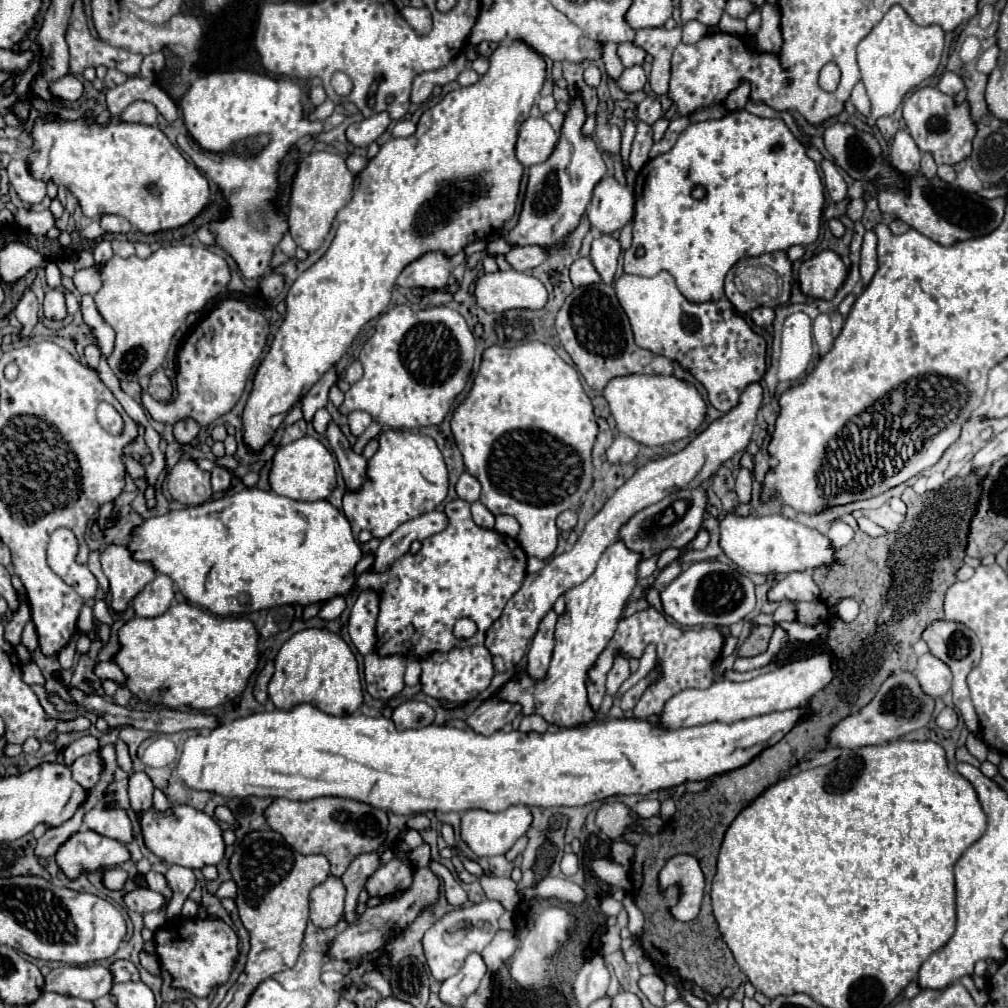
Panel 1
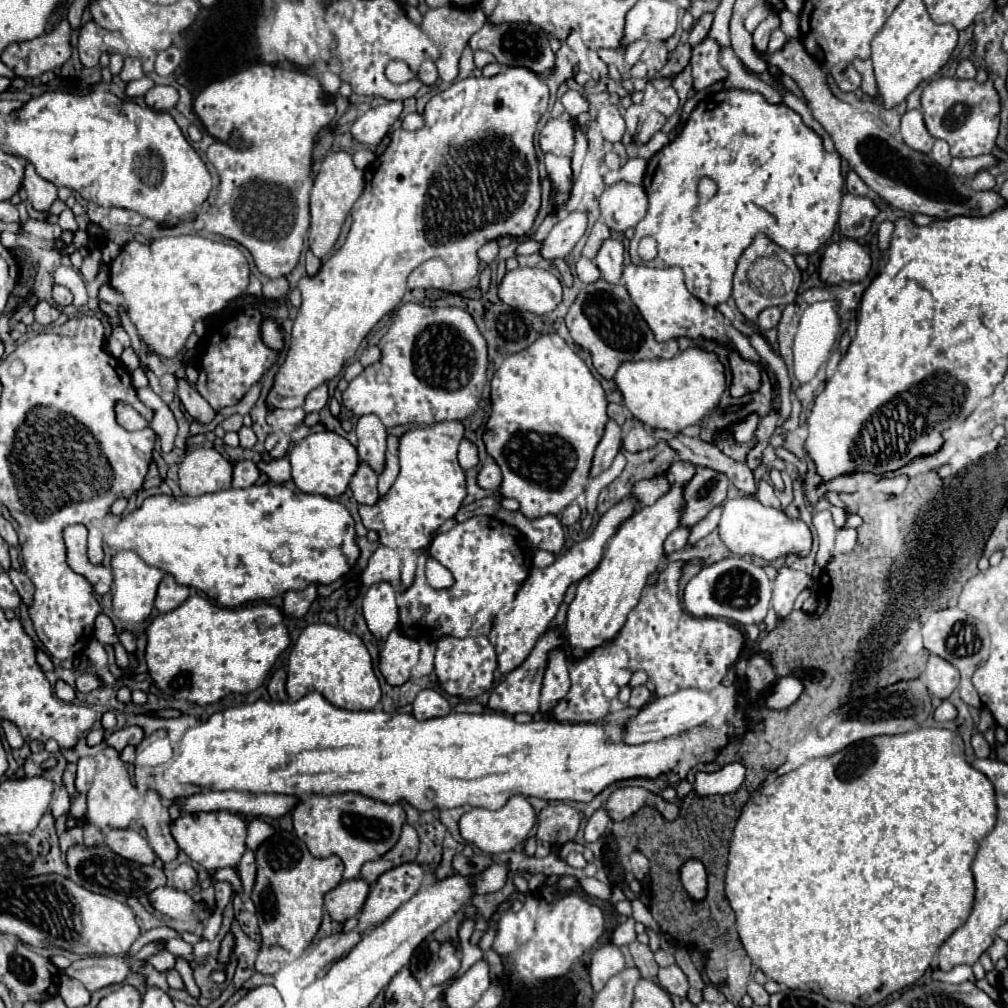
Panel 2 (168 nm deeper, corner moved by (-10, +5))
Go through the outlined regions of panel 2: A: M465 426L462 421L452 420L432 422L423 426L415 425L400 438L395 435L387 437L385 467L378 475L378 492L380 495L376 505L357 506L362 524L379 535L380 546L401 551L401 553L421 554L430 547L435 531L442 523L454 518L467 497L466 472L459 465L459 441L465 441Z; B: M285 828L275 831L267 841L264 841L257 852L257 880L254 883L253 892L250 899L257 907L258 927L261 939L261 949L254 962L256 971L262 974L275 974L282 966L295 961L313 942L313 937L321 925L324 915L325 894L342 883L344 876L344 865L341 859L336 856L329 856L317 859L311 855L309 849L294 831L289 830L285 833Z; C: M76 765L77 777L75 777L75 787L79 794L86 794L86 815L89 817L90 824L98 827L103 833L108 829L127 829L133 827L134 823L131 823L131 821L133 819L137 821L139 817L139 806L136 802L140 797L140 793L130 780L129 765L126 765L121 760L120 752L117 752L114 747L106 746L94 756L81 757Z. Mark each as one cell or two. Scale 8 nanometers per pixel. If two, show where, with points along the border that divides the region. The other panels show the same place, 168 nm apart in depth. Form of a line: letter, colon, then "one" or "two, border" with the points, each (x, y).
A: two, border (400, 438), (397, 453), (399, 463), (398, 474), (387, 492), (380, 497)
B: one
C: two, border (94, 756), (95, 771), (86, 794)

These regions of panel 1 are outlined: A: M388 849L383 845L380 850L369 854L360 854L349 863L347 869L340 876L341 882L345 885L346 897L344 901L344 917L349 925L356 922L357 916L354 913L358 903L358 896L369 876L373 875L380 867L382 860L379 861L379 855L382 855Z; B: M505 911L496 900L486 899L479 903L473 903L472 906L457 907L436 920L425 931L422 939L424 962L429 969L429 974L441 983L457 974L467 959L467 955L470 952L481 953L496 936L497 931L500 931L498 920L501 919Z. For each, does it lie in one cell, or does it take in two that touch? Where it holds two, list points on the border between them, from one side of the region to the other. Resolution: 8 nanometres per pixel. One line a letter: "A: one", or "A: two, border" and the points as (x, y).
A: one
B: one

